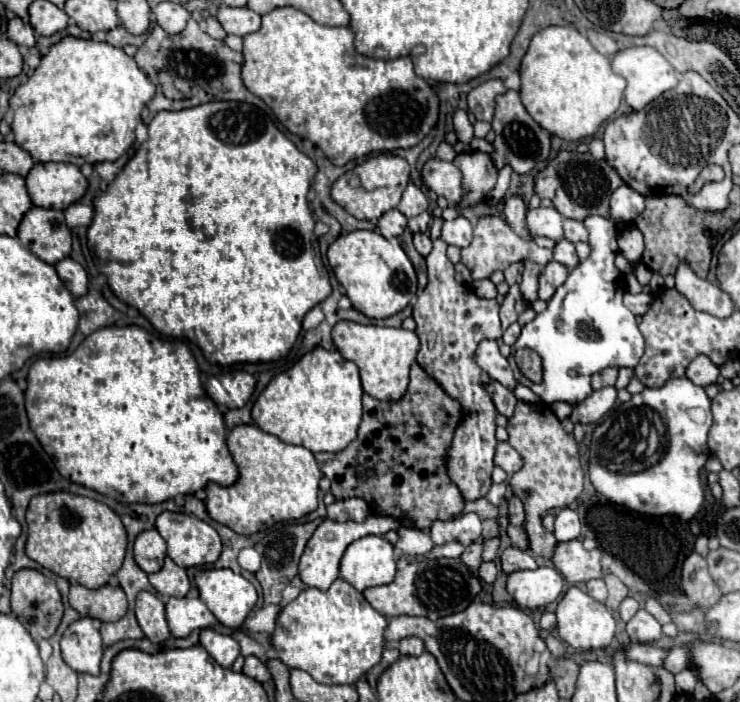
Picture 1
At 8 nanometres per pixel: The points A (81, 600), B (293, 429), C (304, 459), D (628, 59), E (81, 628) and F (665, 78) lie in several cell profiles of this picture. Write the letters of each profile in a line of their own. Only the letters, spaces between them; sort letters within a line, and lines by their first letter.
A
B
C
D F
E

